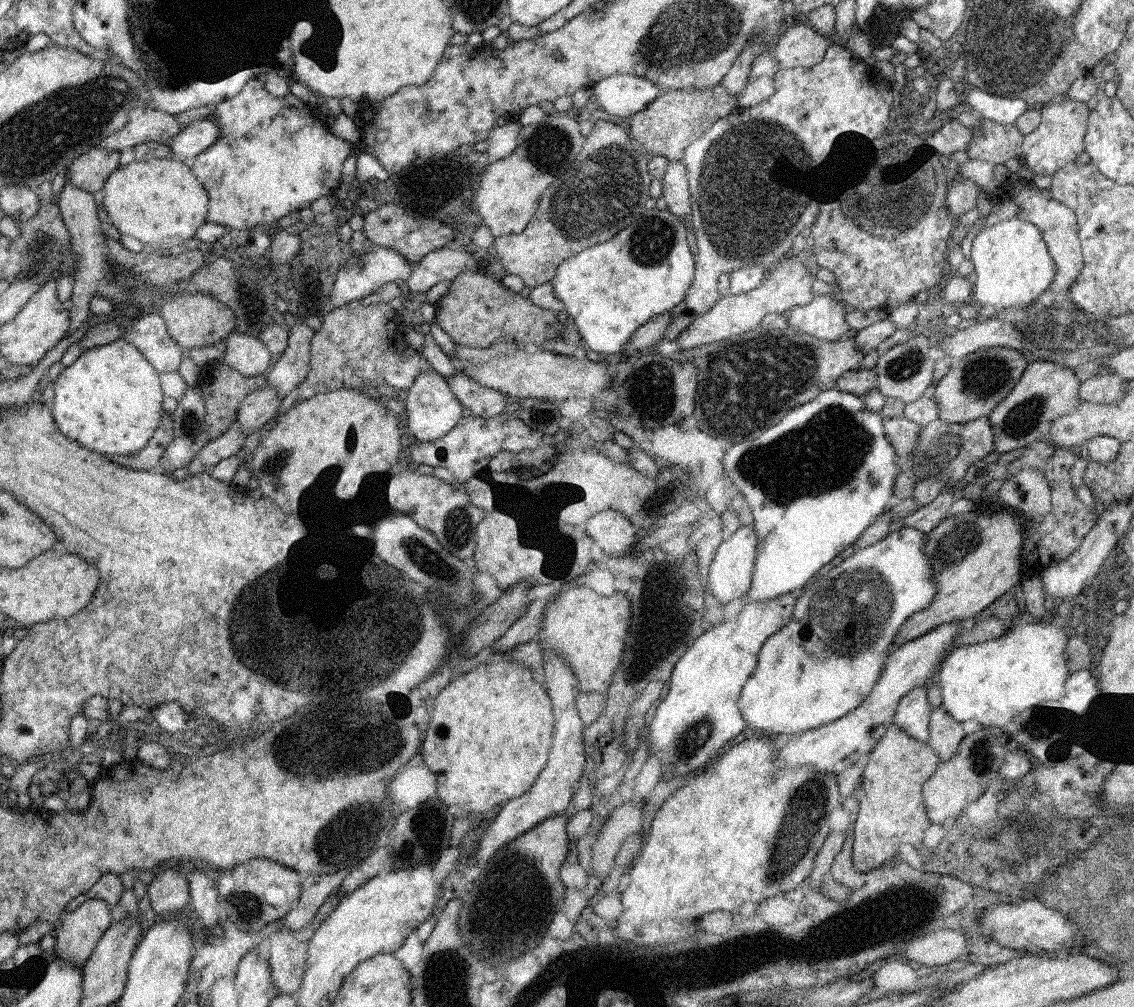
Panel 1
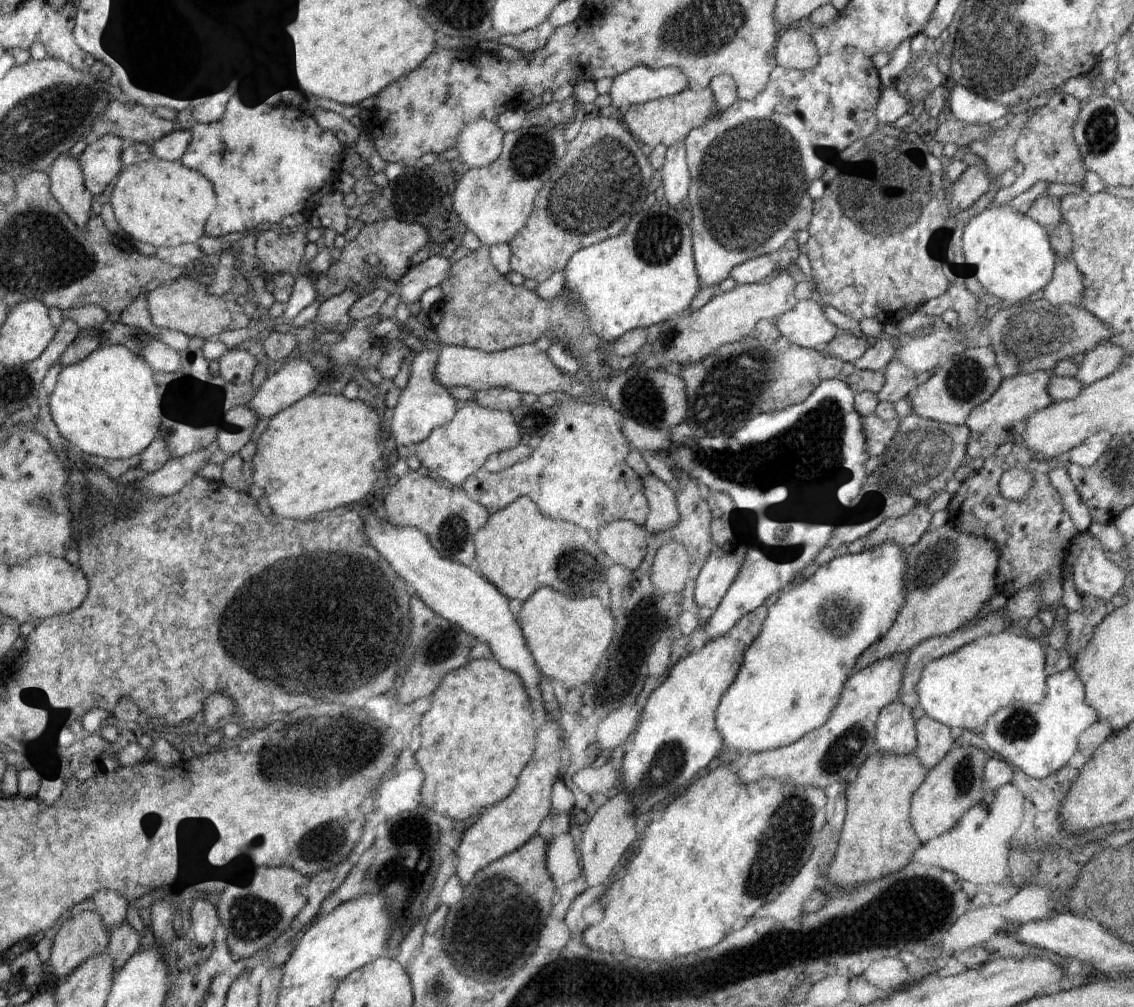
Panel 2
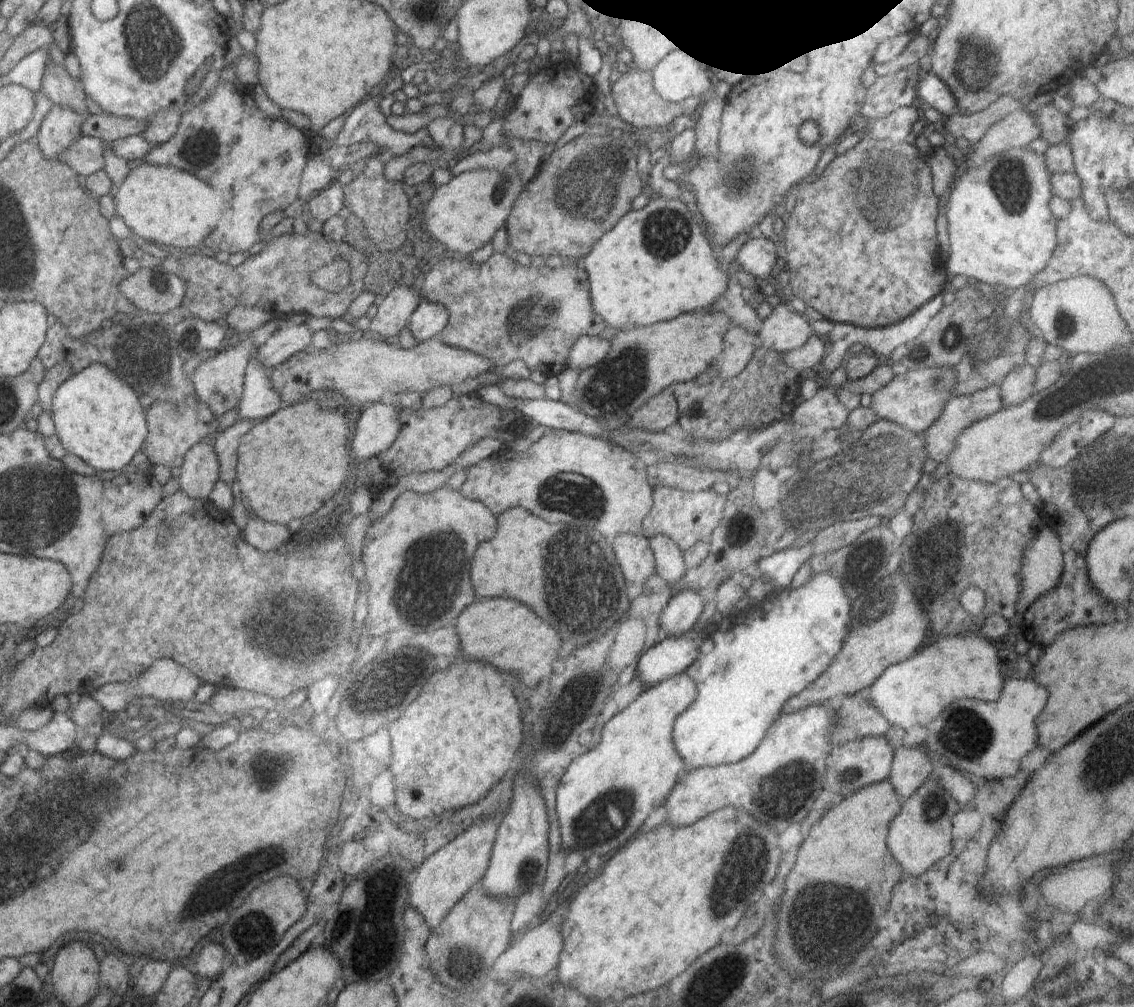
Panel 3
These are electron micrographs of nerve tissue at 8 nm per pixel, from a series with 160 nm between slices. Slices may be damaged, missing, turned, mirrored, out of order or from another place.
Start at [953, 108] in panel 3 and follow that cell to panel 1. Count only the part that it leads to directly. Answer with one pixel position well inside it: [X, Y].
[1006, 111]

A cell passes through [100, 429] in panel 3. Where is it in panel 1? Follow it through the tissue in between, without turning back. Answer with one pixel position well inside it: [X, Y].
[109, 399]

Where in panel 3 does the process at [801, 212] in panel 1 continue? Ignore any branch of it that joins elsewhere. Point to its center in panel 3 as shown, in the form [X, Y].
[759, 159]

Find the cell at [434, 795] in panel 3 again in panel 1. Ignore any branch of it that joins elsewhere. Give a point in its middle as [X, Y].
[492, 731]

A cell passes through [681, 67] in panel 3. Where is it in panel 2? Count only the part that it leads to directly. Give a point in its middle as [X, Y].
[641, 85]

